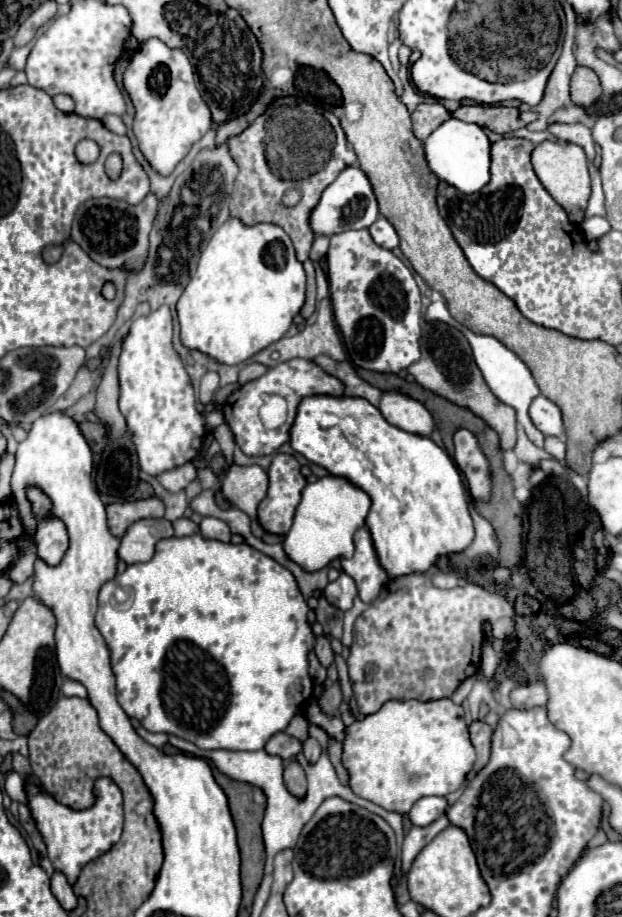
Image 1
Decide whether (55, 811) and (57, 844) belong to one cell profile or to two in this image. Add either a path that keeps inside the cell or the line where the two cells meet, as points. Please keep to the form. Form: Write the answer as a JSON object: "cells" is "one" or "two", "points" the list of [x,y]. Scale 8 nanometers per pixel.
{"cells":"one","points":[[56,828]]}

